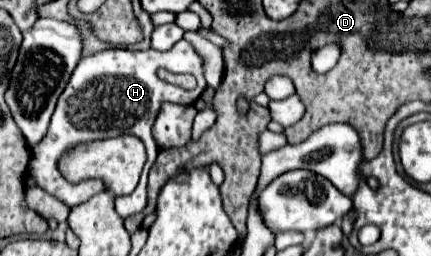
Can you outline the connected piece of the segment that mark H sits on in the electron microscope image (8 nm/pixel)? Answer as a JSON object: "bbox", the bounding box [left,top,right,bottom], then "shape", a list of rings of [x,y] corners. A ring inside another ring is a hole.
{"bbox":[27,39,207,219],"shape":[[[185,39],[177,41],[169,51],[105,49],[91,57],[83,57],[77,63],[65,91],[61,93],[57,101],[55,113],[51,117],[45,137],[41,139],[41,143],[31,147],[31,159],[29,159],[29,169],[27,169],[29,177],[35,181],[37,187],[41,187],[45,193],[53,195],[67,207],[81,205],[96,193],[104,191],[106,185],[101,179],[85,179],[79,183],[67,181],[57,167],[59,159],[79,143],[89,143],[89,141],[109,139],[109,137],[119,137],[119,135],[135,135],[145,143],[147,161],[145,161],[137,189],[131,195],[117,197],[115,207],[123,219],[143,211],[147,205],[147,173],[159,153],[151,135],[153,119],[157,117],[157,111],[161,103],[165,101],[179,103],[179,105],[193,105],[205,91],[205,85],[207,83],[203,79],[201,59]],[[158,69],[167,69],[171,73],[183,74],[187,77],[195,75],[197,87],[193,91],[185,91],[181,87],[169,85],[157,77]]]}

